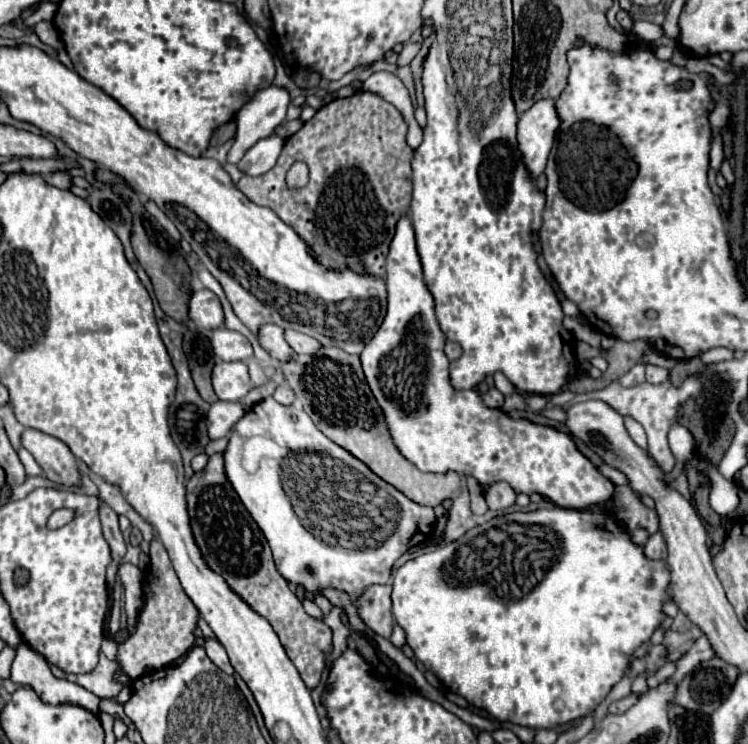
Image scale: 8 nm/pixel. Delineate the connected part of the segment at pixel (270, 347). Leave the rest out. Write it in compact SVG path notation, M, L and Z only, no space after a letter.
M262 325L258 329L258 343L264 351L268 351L274 359L278 359L280 363L290 359L292 349L288 347L288 343L284 341L282 329L278 325Z

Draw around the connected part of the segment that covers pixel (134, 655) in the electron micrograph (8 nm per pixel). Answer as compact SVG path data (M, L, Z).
M158 539L150 543L150 569L146 573L144 595L146 595L146 603L138 615L138 627L128 637L128 641L118 645L118 653L116 653L116 663L122 667L122 671L126 671L132 677L132 681L136 681L146 667L160 669L170 665L194 645L198 609L184 593L172 569L168 553Z

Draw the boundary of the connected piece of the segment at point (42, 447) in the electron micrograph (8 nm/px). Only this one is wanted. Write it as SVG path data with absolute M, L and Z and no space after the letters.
M26 429L20 441L22 441L22 447L26 447L34 455L34 459L38 461L38 465L42 467L44 475L50 481L56 481L62 485L80 483L76 457L72 455L66 443L36 429Z

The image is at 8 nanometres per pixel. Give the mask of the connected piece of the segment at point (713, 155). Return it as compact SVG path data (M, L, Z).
M716 135L714 141L712 141L712 151L710 151L710 167L712 167L714 171L720 169L722 157L724 157L724 155L722 155L722 139L720 139L720 135Z

